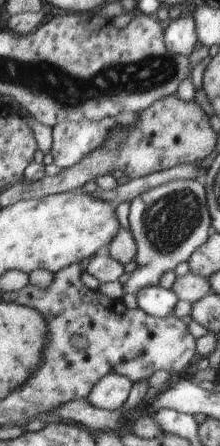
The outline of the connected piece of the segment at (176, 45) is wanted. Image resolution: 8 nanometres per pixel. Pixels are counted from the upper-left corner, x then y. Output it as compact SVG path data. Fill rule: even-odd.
M179 16L177 19L165 23L164 42L171 53L189 57L195 50L197 40L198 35L193 16Z

